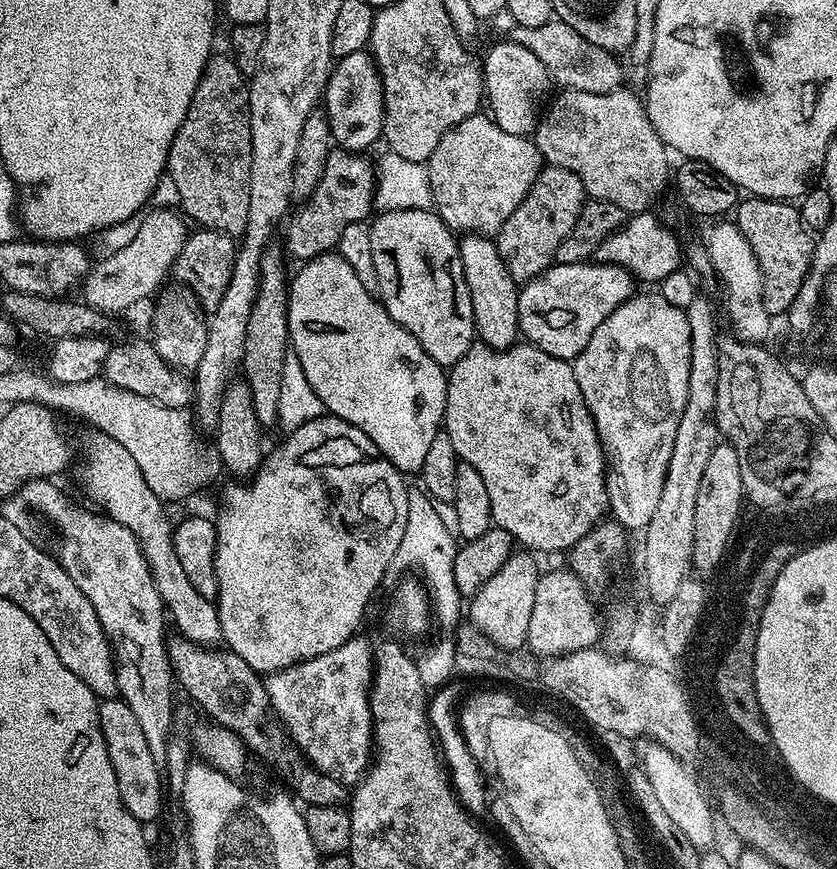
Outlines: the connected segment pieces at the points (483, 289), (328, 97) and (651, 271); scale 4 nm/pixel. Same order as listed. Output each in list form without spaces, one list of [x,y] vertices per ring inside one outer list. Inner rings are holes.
[[[464,234],[459,237],[462,274],[470,290],[472,303],[472,321],[476,323],[476,335],[479,343],[489,348],[509,348],[517,343],[520,336],[518,322],[518,281],[506,270],[502,254],[496,249],[495,239],[484,234]]]
[[[367,51],[342,56],[335,61],[328,77],[328,84],[324,87],[322,108],[328,117],[333,141],[345,152],[367,153],[369,151],[367,148],[375,140],[381,139],[384,130],[384,87],[380,84],[380,72],[376,68],[376,61]]]
[[[647,210],[629,215],[624,225],[614,234],[610,234],[610,238],[602,242],[602,246],[598,246],[595,259],[602,264],[624,268],[637,281],[645,280],[648,284],[653,283],[652,285],[678,271],[682,264],[680,240],[666,225],[660,224],[658,217],[651,214]]]

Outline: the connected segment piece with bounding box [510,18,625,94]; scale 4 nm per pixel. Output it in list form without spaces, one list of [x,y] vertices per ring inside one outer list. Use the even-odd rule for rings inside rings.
[[[557,19],[546,22],[546,26],[516,27],[510,34],[510,40],[521,44],[542,62],[548,72],[548,79],[553,85],[570,91],[586,91],[593,94],[606,94],[619,89],[625,82],[625,65],[619,64],[617,57],[611,52],[594,46],[594,42],[586,42],[578,30],[566,26]]]

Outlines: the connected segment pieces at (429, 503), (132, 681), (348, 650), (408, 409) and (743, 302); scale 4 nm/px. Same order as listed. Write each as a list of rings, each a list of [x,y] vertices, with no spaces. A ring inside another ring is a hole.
[[[421,487],[407,490],[406,529],[402,543],[393,560],[393,571],[418,570],[428,593],[434,616],[442,620],[442,628],[448,634],[459,627],[462,618],[461,595],[454,586],[453,564],[458,542],[453,529],[444,522],[437,503]]]
[[[48,478],[32,479],[21,484],[15,494],[3,501],[2,515],[14,522],[14,526],[24,528],[27,525],[28,508],[33,508],[34,511],[41,512],[60,531],[60,536],[64,539],[60,544],[60,552],[58,551],[60,565],[66,570],[66,574],[70,574],[74,586],[78,586],[78,590],[86,594],[90,606],[94,606],[94,614],[98,614],[98,622],[106,634],[108,645],[112,648],[119,699],[124,700],[130,710],[134,710],[134,718],[138,718],[138,723],[142,726],[142,735],[146,737],[154,762],[163,766],[166,762],[168,741],[174,734],[174,730],[171,730],[174,673],[172,663],[168,661],[168,646],[166,635],[164,636],[166,609],[158,594],[158,586],[154,586],[152,571],[133,532],[113,520],[101,518],[99,515],[96,517],[80,508],[71,508],[67,498],[52,484],[55,483]]]
[[[357,634],[342,646],[318,658],[291,664],[280,672],[267,677],[268,702],[276,717],[288,733],[288,739],[299,748],[300,753],[319,772],[327,772],[330,778],[340,780],[345,786],[352,786],[368,770],[372,759],[372,711],[368,706],[368,693],[372,686],[374,671],[374,644],[364,634]]]
[[[339,251],[323,252],[321,256],[303,261],[297,268],[300,269],[297,270],[296,277],[294,275],[291,277],[288,286],[288,342],[291,355],[296,356],[298,362],[302,364],[302,374],[306,374],[306,382],[310,382],[314,394],[318,394],[318,398],[331,415],[337,416],[339,420],[350,422],[350,426],[362,430],[362,434],[366,434],[366,438],[370,438],[370,442],[374,442],[374,446],[378,446],[381,454],[401,474],[419,473],[422,462],[426,462],[426,453],[430,450],[430,442],[434,442],[434,438],[442,430],[444,423],[444,403],[448,385],[445,369],[427,354],[419,344],[418,338],[414,338],[414,334],[410,334],[410,330],[406,330],[398,322],[394,322],[394,318],[390,318],[390,314],[385,310],[383,304],[369,288],[362,286],[358,274],[354,274],[354,269],[346,263],[346,258],[340,256]]]
[[[730,220],[719,221],[708,234],[704,245],[716,270],[717,279],[726,290],[726,308],[732,320],[733,333],[742,340],[752,343],[765,343],[773,324],[762,298],[762,276],[758,260],[745,236],[737,225]]]

